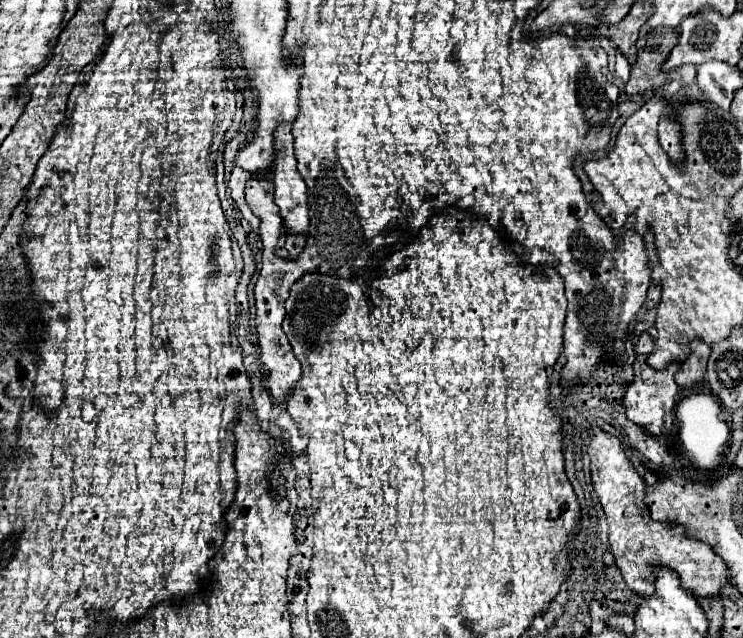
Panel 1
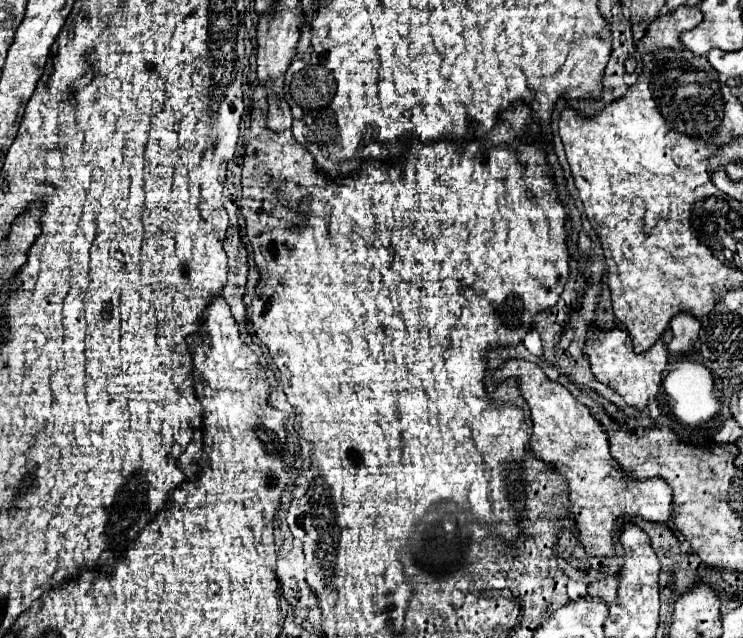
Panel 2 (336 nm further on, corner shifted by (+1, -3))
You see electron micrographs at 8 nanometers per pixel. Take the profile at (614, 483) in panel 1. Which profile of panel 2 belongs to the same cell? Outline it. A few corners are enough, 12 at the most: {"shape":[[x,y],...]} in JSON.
{"shape":[[510,360],[532,452],[570,486],[578,538],[614,558],[614,532],[672,526],[672,488],[624,476],[590,410],[532,362]]}

